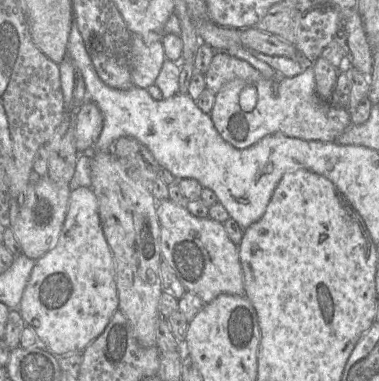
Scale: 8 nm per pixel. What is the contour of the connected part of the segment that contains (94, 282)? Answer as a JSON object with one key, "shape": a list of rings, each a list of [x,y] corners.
{"shape":[[[79,187],[71,191],[68,212],[57,243],[53,249],[48,251],[44,256],[35,262],[27,286],[23,292],[18,310],[26,325],[29,326],[37,335],[38,343],[57,357],[72,353],[82,353],[88,345],[90,345],[103,333],[114,313],[119,310],[119,297],[115,281],[114,259],[101,226],[98,199],[91,187]]]}

